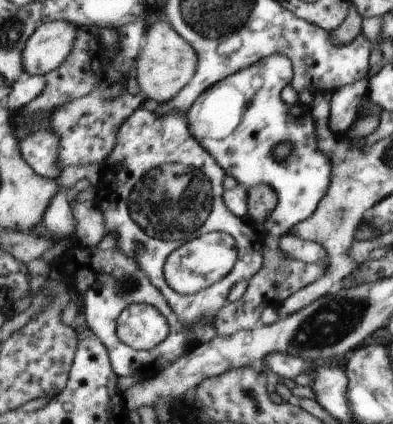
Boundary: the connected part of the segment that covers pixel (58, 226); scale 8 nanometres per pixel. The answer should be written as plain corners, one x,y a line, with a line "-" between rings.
59,190
59,194
55,194
55,198
51,200
51,206
47,208
47,214
43,218
43,223
49,232
59,239
74,236
75,228
77,228
72,206
69,206
70,199
70,193

